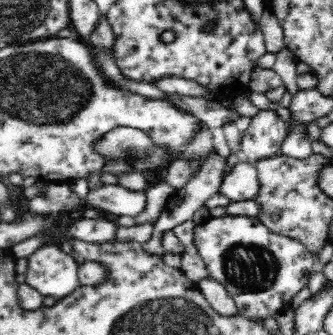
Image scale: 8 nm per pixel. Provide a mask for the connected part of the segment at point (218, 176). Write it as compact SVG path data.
M212 151L202 163L202 166L190 177L189 182L185 184L180 190L177 190L171 196L171 200L167 201L164 210L161 212L155 228L153 228L153 236L151 240L147 240L145 243L141 243L141 249L150 255L161 255L166 252L162 246L162 236L167 232L171 231L175 226L187 222L187 220L192 220L195 212L202 208L203 202L207 198L211 198L216 193L219 193L220 185L223 181L223 170L227 166L227 158L225 156L220 156L216 151Z

